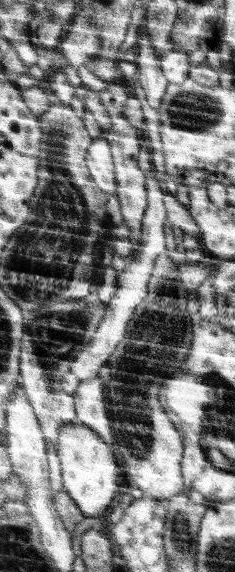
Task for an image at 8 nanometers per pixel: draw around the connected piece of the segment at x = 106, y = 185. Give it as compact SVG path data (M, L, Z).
M96 139L92 145L92 155L87 155L95 181L108 195L118 195L117 169L112 157L112 145L108 139Z

